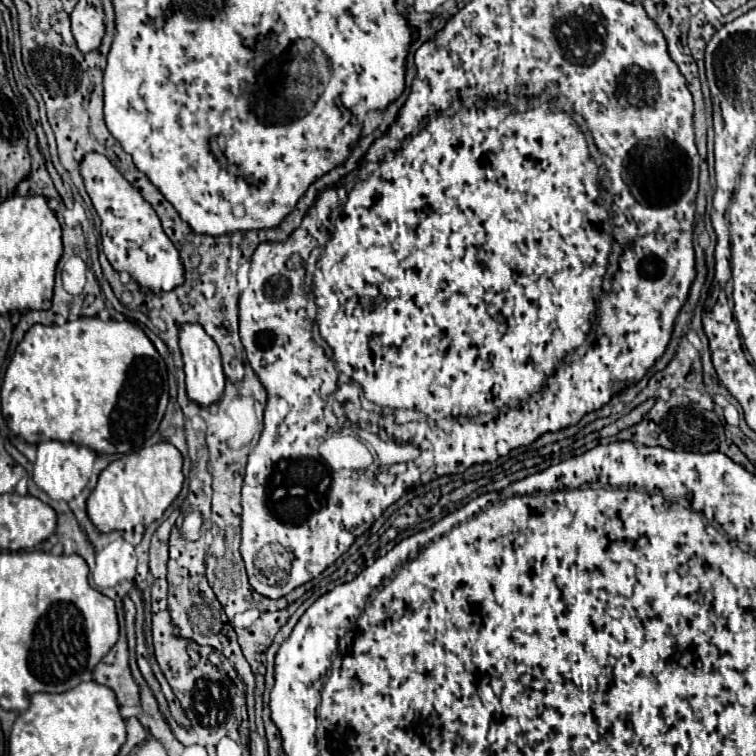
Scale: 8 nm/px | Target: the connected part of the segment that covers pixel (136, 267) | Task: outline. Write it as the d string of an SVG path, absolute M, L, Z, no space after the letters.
M89 152L81 160L81 176L85 190L101 218L101 242L107 260L117 272L127 272L135 282L139 282L141 290L149 294L171 292L175 286L183 284L183 262L179 258L179 250L175 250L173 242L163 234L161 220L155 214L153 206L141 196L119 170L99 152Z

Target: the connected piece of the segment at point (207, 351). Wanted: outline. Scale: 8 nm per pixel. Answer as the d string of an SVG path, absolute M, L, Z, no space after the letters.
M199 324L181 326L179 346L183 352L183 362L185 362L185 384L187 384L189 400L199 404L201 408L215 406L225 390L225 376L223 376L223 368L221 368L219 346L213 342L211 336L205 334L205 330Z

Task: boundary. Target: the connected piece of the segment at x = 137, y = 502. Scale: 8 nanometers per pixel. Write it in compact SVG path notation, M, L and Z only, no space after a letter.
M161 442L111 462L87 498L87 516L97 532L131 532L137 524L149 526L175 502L183 486L183 458L173 444Z

